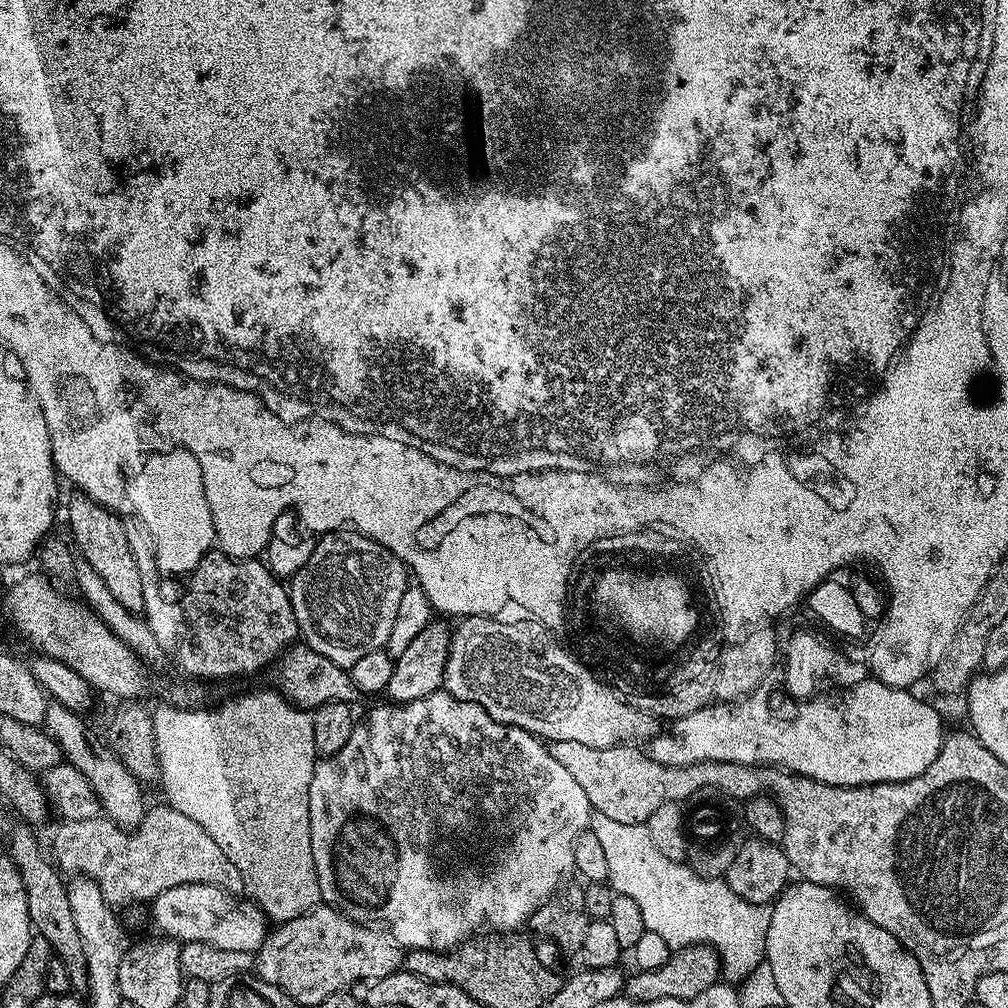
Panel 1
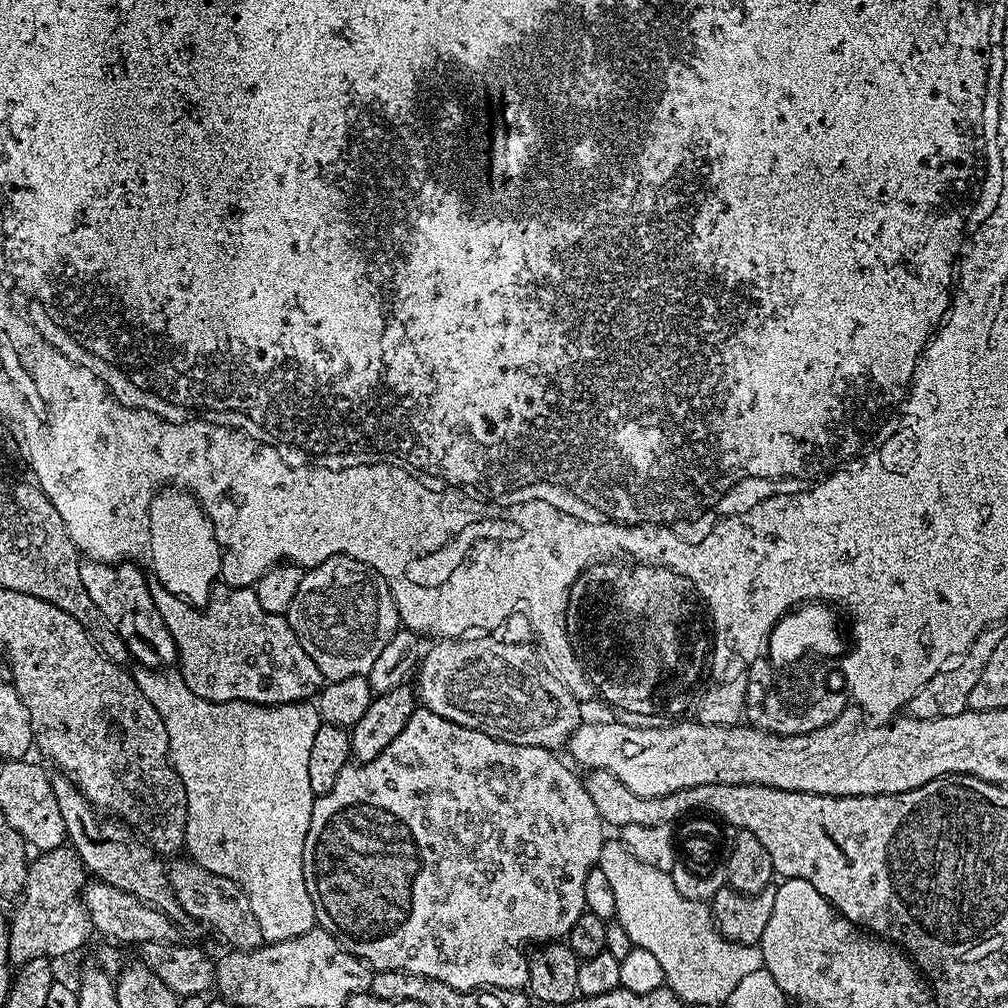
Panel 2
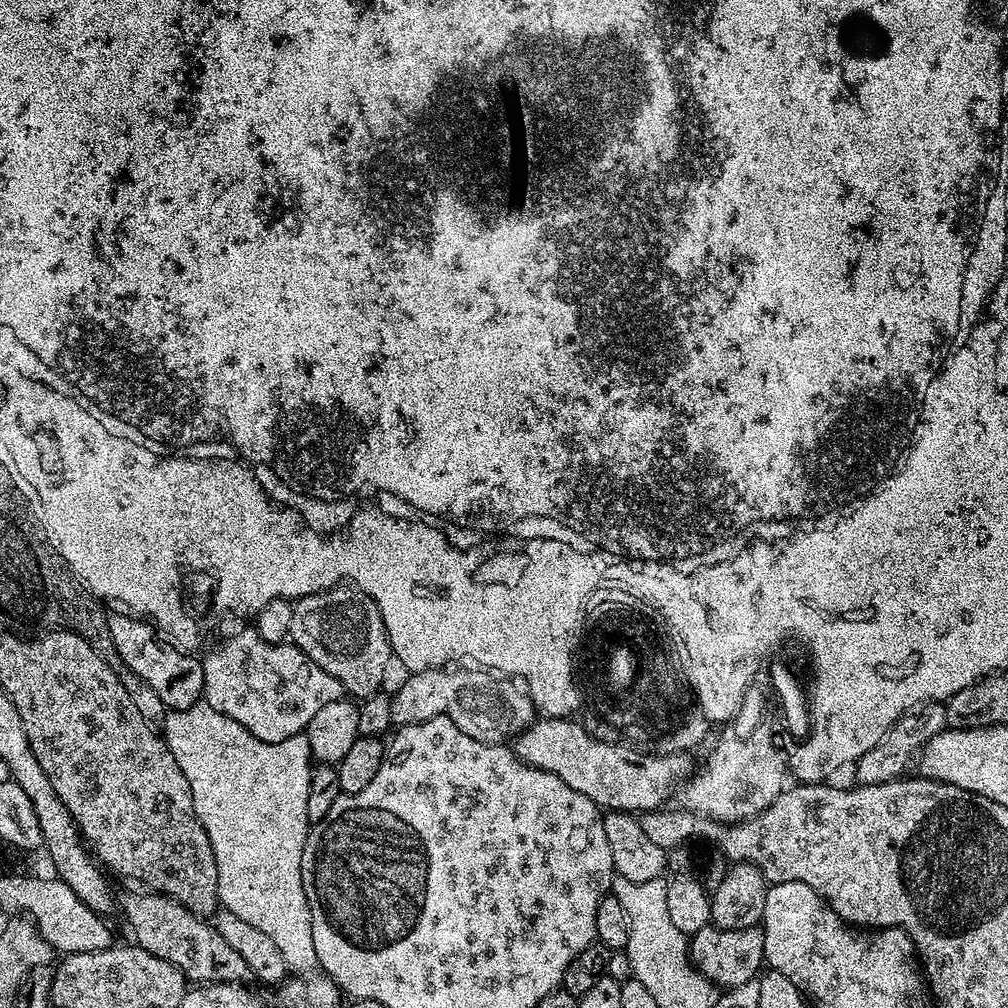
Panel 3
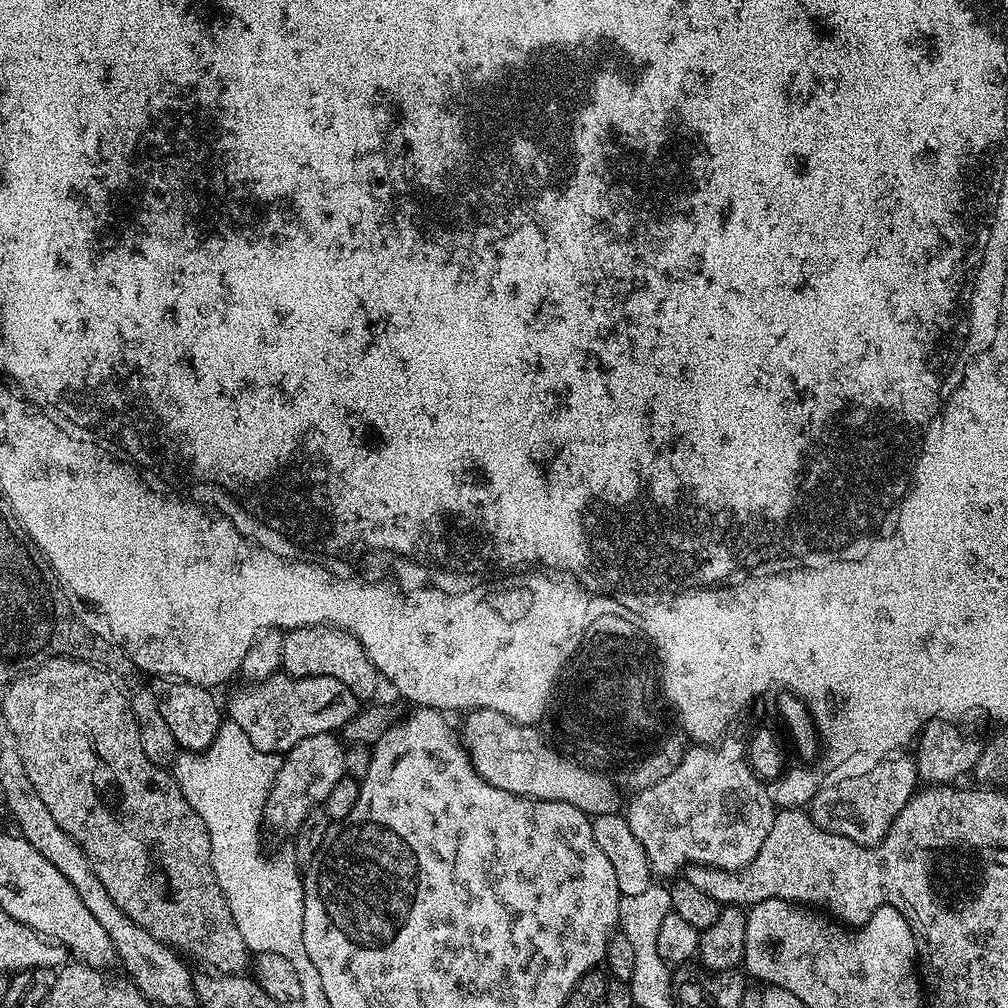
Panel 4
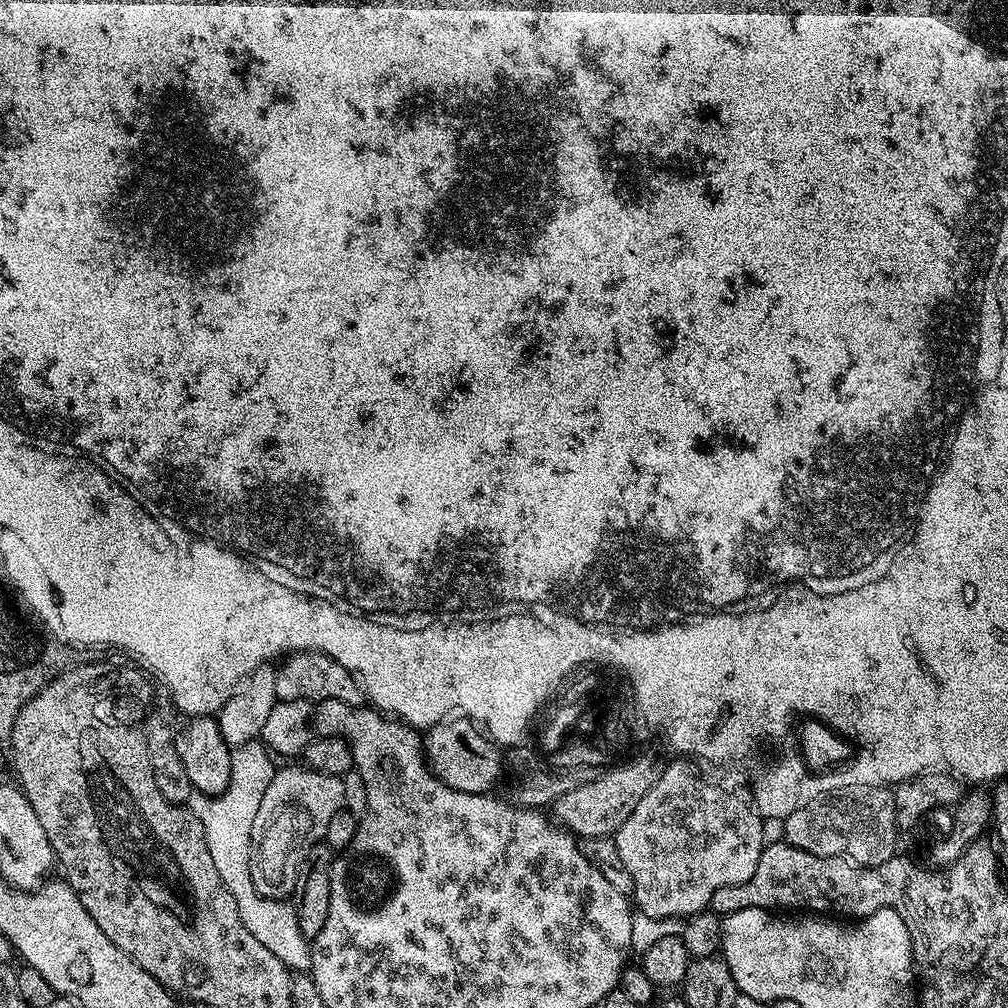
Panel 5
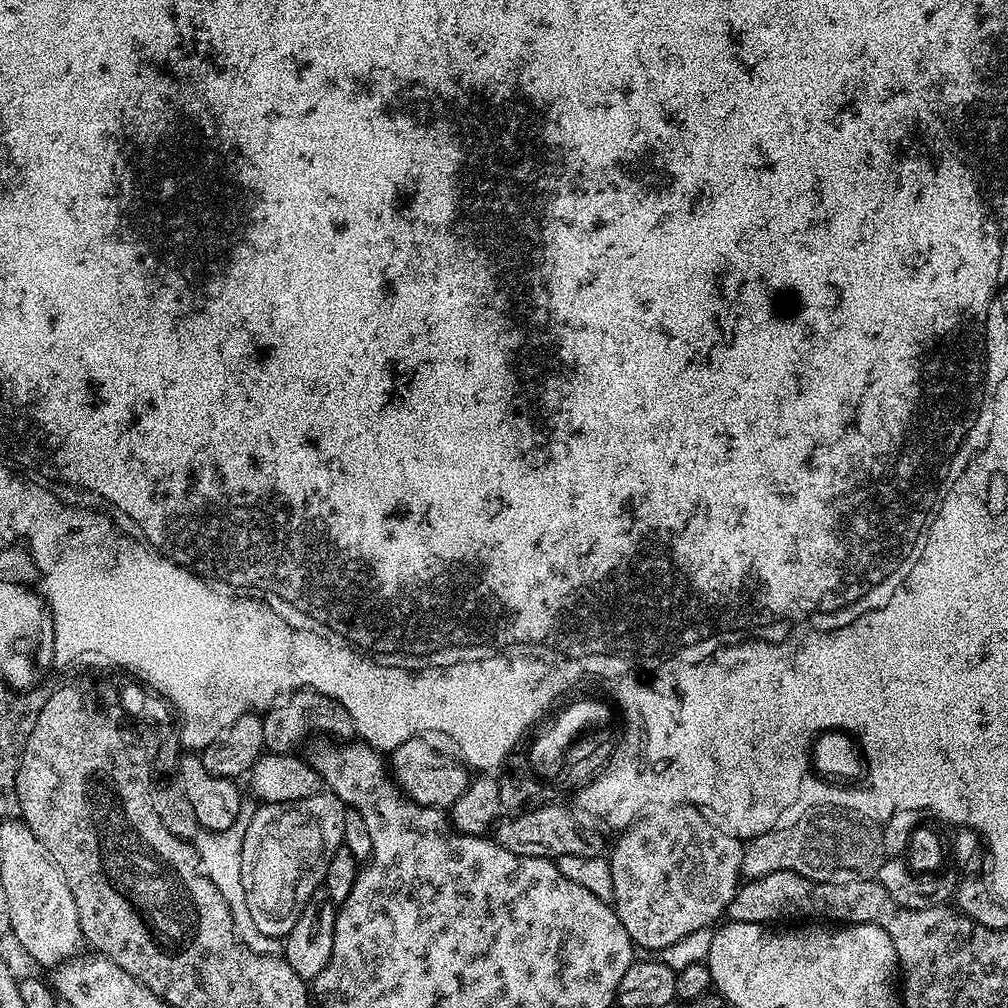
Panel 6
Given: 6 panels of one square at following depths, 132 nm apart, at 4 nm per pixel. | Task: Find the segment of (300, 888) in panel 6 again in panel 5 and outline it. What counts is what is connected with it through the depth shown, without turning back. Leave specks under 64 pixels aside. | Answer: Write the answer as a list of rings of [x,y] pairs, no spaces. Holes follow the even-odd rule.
[[[307,766],[300,768],[281,767],[274,774],[270,786],[266,786],[266,794],[262,794],[262,802],[258,805],[258,814],[254,814],[254,822],[250,826],[250,878],[254,882],[254,890],[267,900],[287,901],[288,895],[297,891],[302,880],[302,869],[307,865],[313,848],[321,843],[334,819],[344,807],[343,782],[339,776],[326,776],[321,772],[313,772]]]

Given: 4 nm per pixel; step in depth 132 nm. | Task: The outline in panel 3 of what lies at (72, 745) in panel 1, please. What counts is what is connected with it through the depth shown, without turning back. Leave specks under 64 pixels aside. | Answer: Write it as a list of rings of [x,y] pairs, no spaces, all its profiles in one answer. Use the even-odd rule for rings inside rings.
[[[136,890],[140,892],[128,892],[124,896],[124,916],[136,935],[135,943],[144,948],[150,954],[170,962],[185,978],[185,981],[201,984],[239,984],[249,979],[250,973],[245,959],[238,954],[222,938],[219,931],[207,919],[195,916],[186,906],[182,906],[177,900],[168,896],[161,896],[159,892]]]

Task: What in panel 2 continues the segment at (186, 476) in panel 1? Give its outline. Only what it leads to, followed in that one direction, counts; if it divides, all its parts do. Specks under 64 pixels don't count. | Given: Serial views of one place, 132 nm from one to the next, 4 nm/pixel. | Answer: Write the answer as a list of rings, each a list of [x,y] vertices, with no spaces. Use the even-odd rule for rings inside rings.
[[[168,488],[156,493],[148,511],[148,552],[152,554],[153,572],[151,575],[154,580],[156,575],[155,583],[163,591],[202,609],[207,606],[208,597],[221,579],[220,547],[213,532],[213,524],[201,510],[194,495],[172,491],[178,490]]]

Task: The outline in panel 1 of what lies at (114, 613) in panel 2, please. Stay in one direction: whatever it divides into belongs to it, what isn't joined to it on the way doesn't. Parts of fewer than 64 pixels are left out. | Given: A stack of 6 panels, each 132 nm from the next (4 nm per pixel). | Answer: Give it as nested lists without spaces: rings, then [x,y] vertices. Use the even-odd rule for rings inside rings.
[[[72,494],[68,500],[68,524],[72,527],[72,536],[76,539],[74,548],[82,555],[83,563],[91,566],[102,577],[114,593],[114,598],[126,606],[126,610],[137,614],[143,613],[142,602],[142,578],[138,574],[138,562],[134,554],[130,554],[130,542],[126,542],[126,530],[124,520],[116,517],[113,509],[94,502],[89,496]]]

